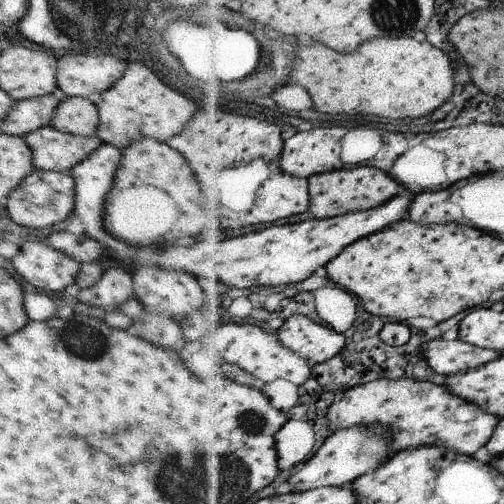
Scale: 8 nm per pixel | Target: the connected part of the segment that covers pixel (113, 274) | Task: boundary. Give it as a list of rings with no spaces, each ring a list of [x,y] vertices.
[[[112,268],[104,273],[94,286],[87,289],[80,289],[77,298],[88,306],[96,306],[96,308],[109,310],[118,309],[123,302],[134,296],[133,278],[126,271],[122,270],[122,268]]]

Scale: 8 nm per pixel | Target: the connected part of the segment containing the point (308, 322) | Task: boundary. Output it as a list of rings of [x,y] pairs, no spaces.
[[[305,315],[291,316],[279,332],[279,339],[312,366],[336,358],[346,348],[346,334],[322,326]]]

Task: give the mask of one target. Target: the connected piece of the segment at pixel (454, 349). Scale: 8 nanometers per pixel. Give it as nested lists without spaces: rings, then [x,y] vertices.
[[[440,338],[433,339],[424,346],[424,360],[421,361],[437,374],[449,377],[488,364],[499,356],[500,353],[492,349],[483,349],[458,338],[455,341]]]

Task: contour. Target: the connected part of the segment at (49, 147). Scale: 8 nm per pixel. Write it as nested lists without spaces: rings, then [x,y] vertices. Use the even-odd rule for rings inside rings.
[[[52,125],[40,127],[23,139],[32,151],[35,168],[45,171],[70,170],[103,145],[96,134],[83,137],[63,133]]]

